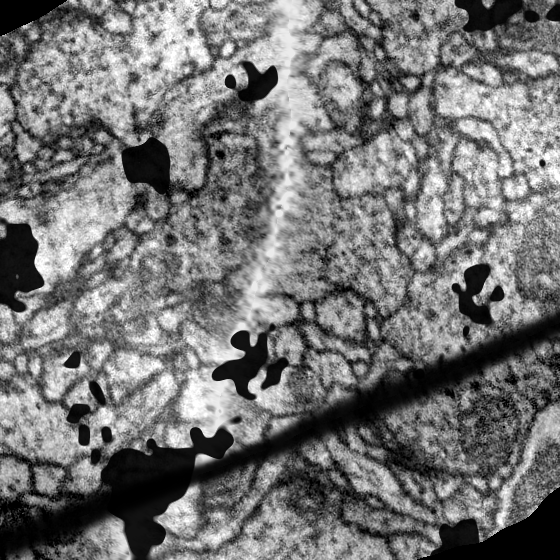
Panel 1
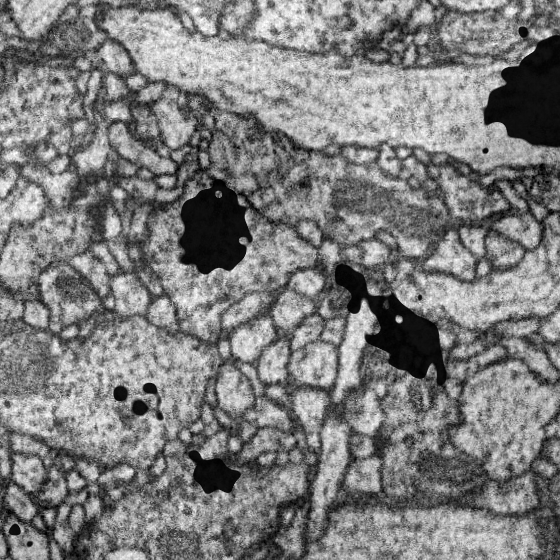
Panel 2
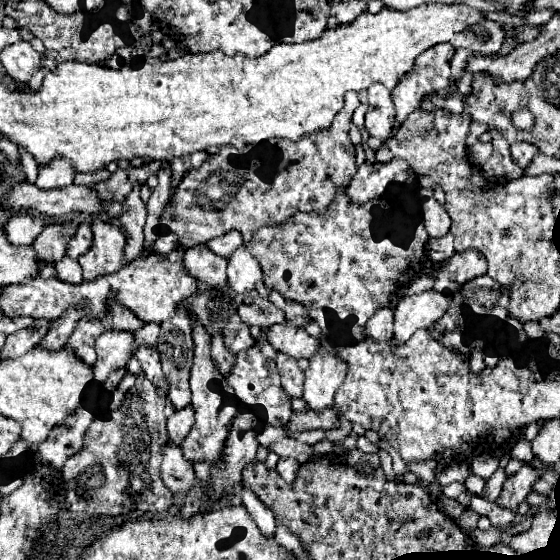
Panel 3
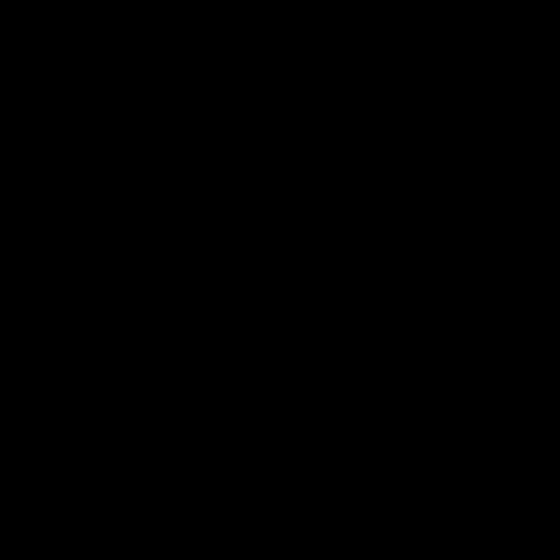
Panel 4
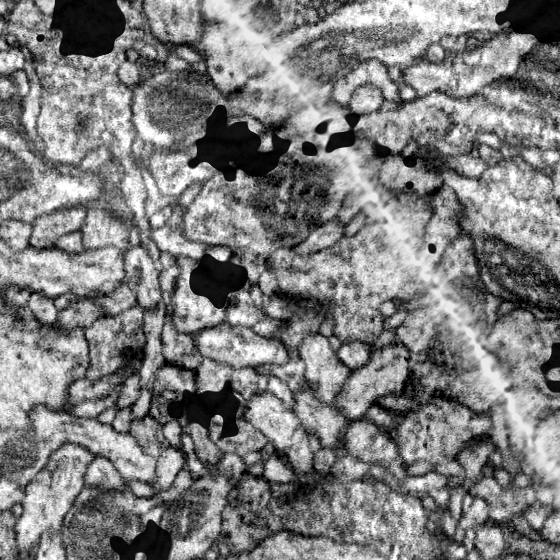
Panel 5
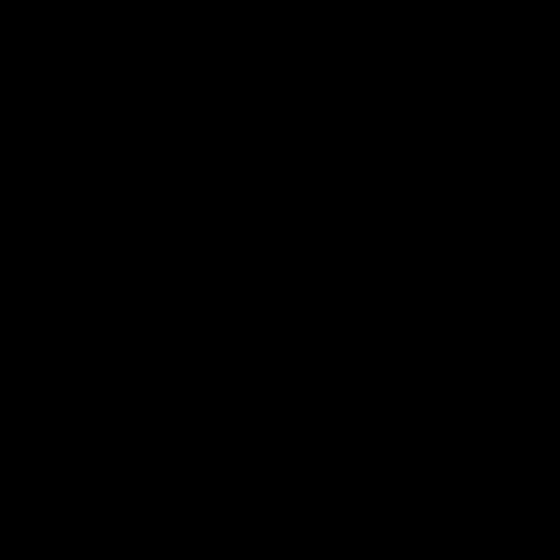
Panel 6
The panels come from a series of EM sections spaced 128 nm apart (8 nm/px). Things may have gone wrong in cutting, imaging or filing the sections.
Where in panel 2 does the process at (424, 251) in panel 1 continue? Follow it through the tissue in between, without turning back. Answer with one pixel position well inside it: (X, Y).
(161, 314)

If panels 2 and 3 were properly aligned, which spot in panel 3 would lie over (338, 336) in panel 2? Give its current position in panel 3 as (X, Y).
(221, 336)

